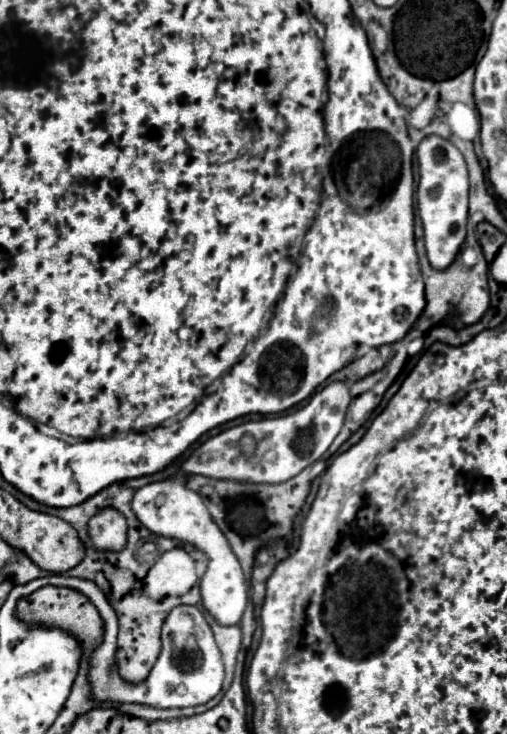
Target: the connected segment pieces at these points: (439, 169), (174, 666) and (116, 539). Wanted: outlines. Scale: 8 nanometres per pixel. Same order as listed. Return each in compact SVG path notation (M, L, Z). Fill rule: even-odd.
M427 136L417 148L419 160L419 186L417 186L417 210L423 220L427 258L435 270L447 270L467 236L467 198L469 198L469 174L463 154L439 136Z
M51 574L45 578L37 578L25 586L15 586L11 592L19 594L19 588L41 588L41 586L67 586L75 588L97 606L105 620L105 640L95 650L97 654L91 658L89 682L93 686L93 696L97 700L111 700L111 702L139 702L155 708L185 708L205 704L215 698L223 686L223 660L221 652L213 640L213 632L203 618L197 606L177 606L167 616L161 630L162 650L157 658L157 664L149 672L143 682L125 682L113 670L113 654L117 654L117 614L113 614L113 606L109 604L107 596L101 594L101 588L95 582L85 578L69 578L61 574Z
M105 508L89 522L89 534L93 546L99 550L121 550L127 540L127 524L123 514L113 508Z

